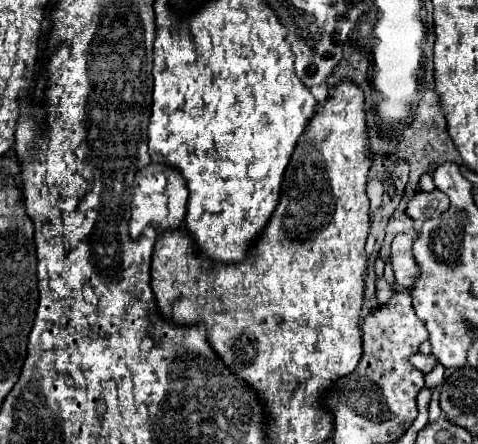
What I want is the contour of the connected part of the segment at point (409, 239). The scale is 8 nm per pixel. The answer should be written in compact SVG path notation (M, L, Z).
M409 230L405 234L397 234L393 244L391 244L393 274L395 274L397 284L405 286L405 288L409 288L415 282L417 272L419 272L419 268L413 260L413 254L411 254L411 244L415 238L417 238L417 232Z

